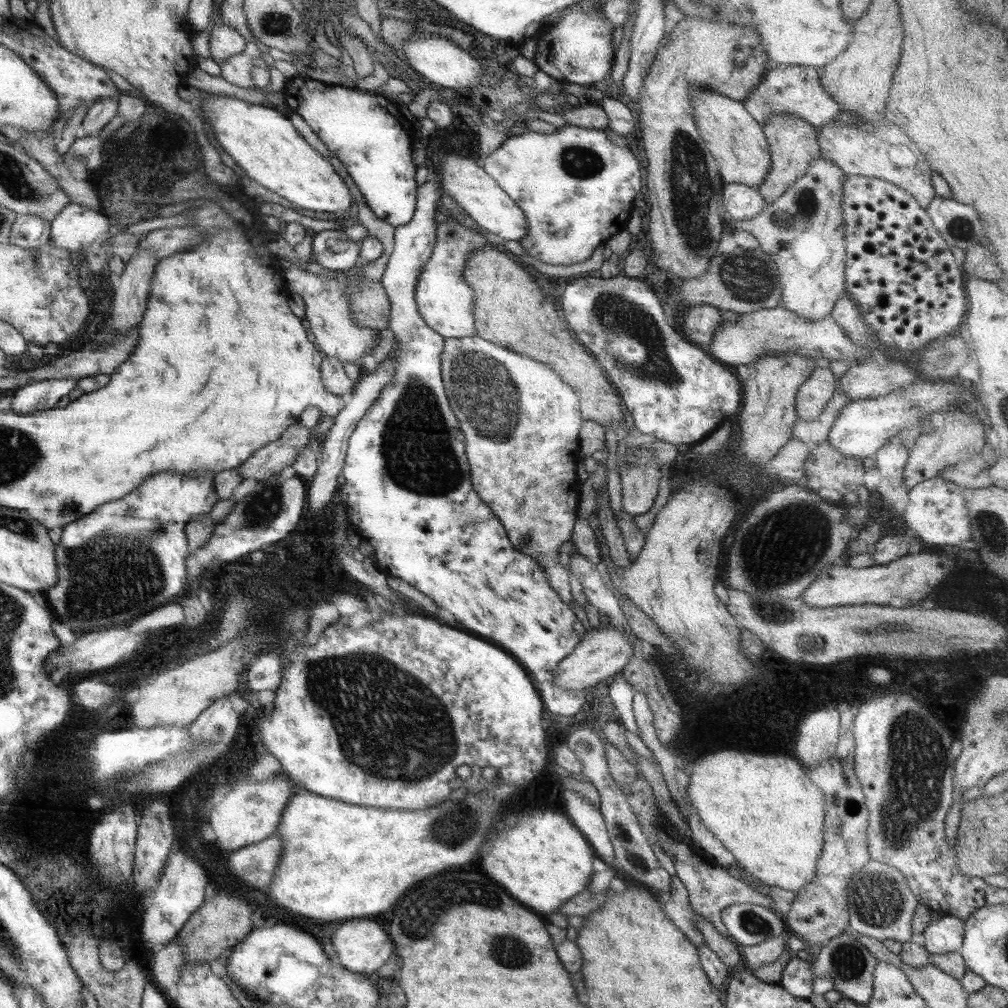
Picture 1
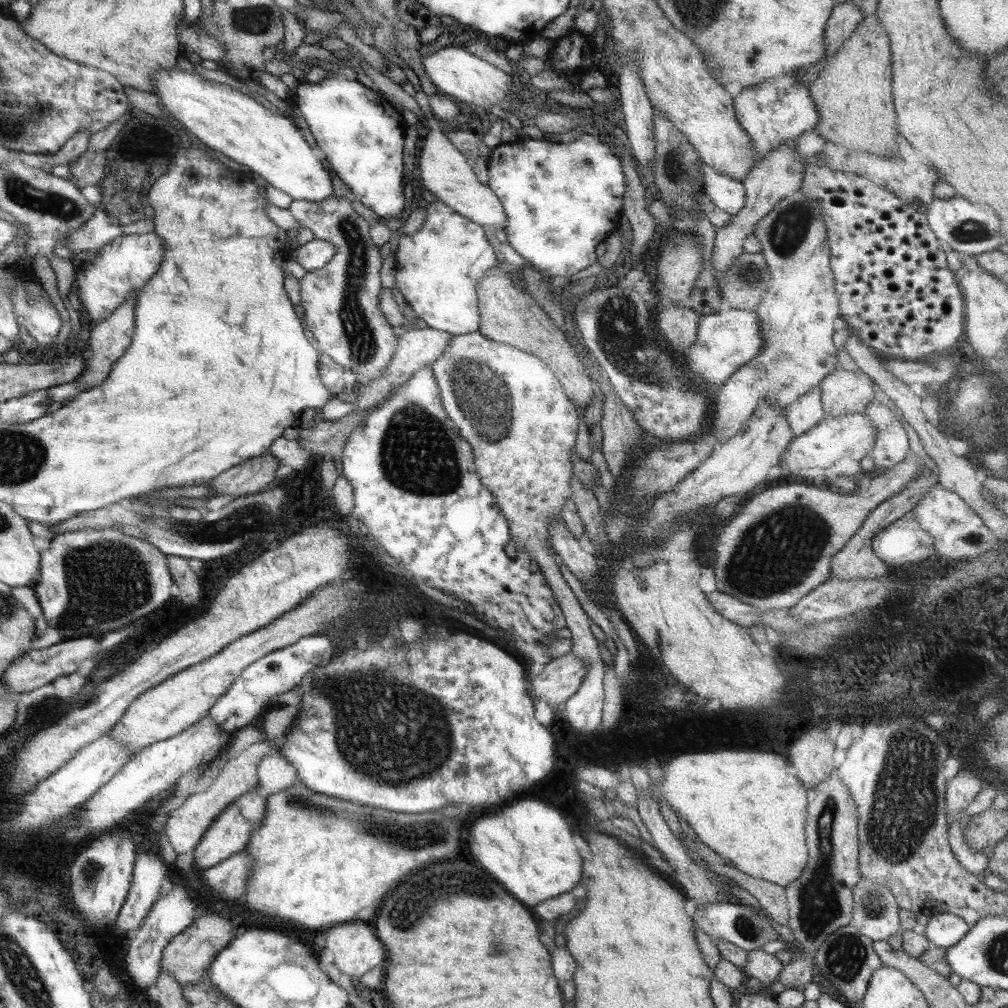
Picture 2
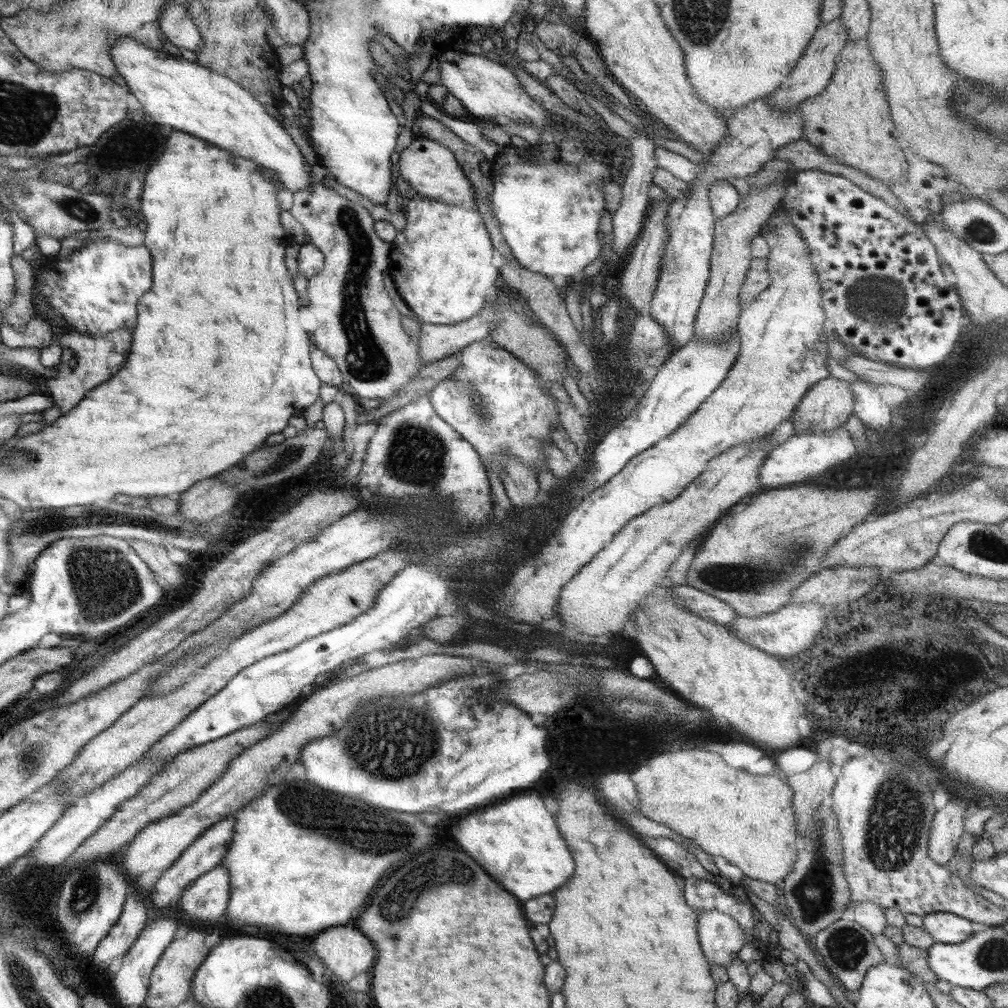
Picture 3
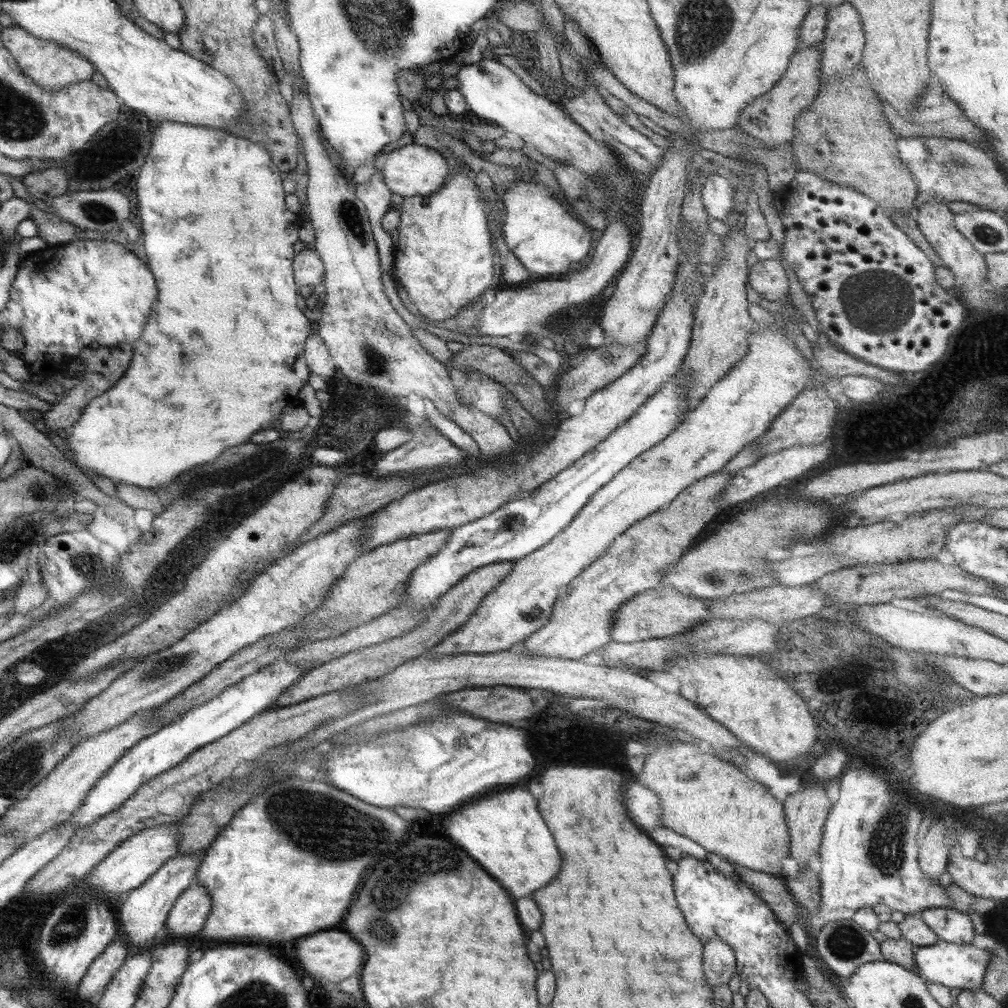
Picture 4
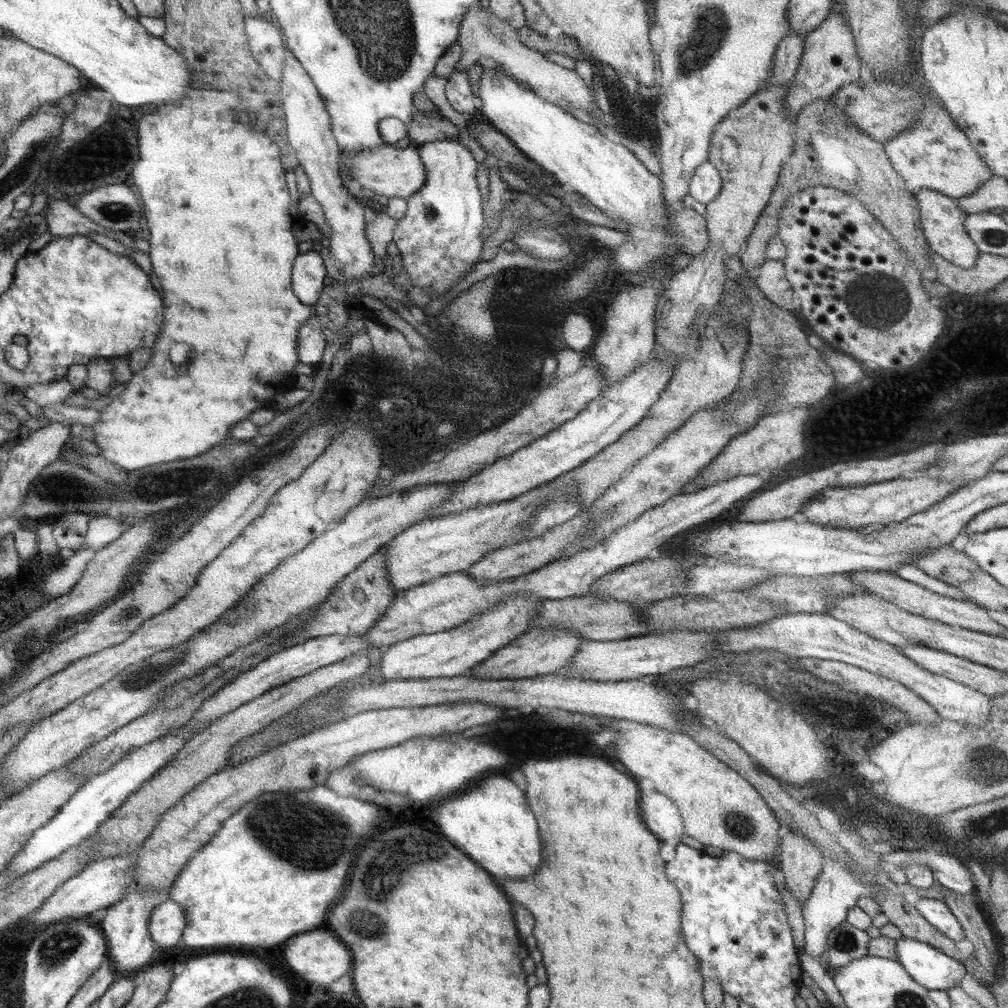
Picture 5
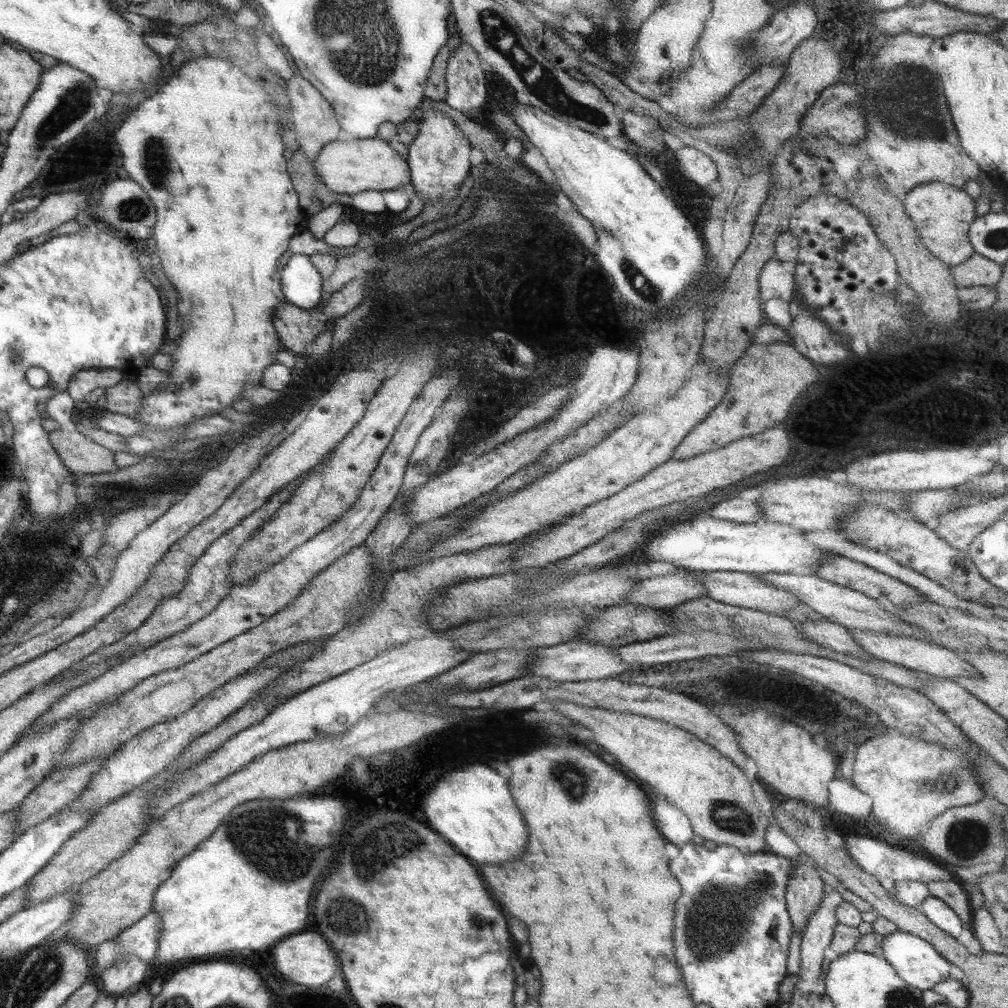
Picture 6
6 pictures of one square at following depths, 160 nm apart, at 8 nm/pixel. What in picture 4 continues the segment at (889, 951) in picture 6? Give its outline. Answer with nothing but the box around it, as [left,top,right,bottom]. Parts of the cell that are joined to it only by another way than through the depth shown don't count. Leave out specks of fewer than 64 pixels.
[913,939,994,990]

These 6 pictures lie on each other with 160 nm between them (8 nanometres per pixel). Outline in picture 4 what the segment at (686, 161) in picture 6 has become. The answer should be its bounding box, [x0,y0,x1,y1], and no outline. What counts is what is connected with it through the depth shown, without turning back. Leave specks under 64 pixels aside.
[701,175,735,221]

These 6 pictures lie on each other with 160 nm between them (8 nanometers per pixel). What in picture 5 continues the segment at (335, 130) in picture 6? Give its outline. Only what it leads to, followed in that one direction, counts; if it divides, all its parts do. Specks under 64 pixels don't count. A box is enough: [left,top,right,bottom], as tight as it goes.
[281,48,376,280]

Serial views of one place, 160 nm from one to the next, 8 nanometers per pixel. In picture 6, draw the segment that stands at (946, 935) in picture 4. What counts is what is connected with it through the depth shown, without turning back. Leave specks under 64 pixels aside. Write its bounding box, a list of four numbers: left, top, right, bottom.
[921,895,966,939]

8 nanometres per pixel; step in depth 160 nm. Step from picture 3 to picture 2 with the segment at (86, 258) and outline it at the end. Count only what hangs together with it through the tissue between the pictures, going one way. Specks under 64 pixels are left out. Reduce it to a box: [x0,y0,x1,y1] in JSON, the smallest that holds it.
[76,232,165,322]

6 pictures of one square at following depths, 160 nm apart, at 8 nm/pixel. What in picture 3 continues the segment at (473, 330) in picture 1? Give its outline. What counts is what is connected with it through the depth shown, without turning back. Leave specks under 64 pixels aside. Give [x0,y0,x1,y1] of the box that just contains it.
[391,195,498,325]

